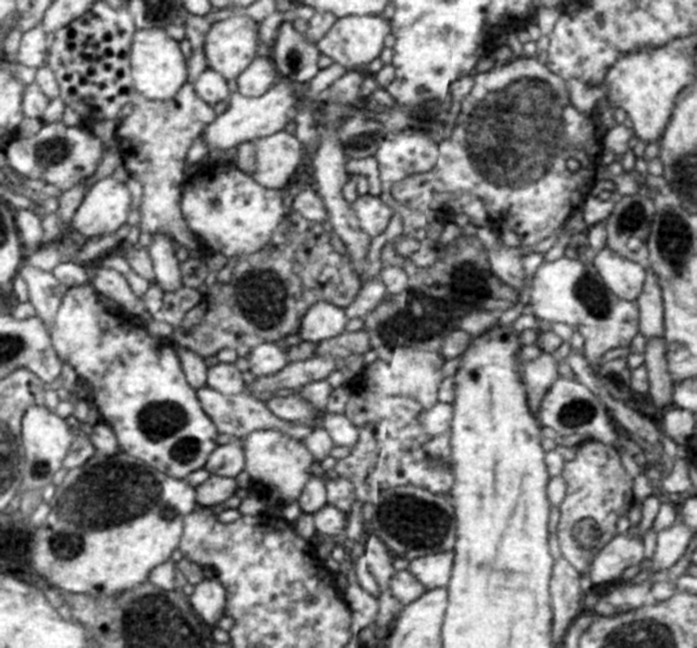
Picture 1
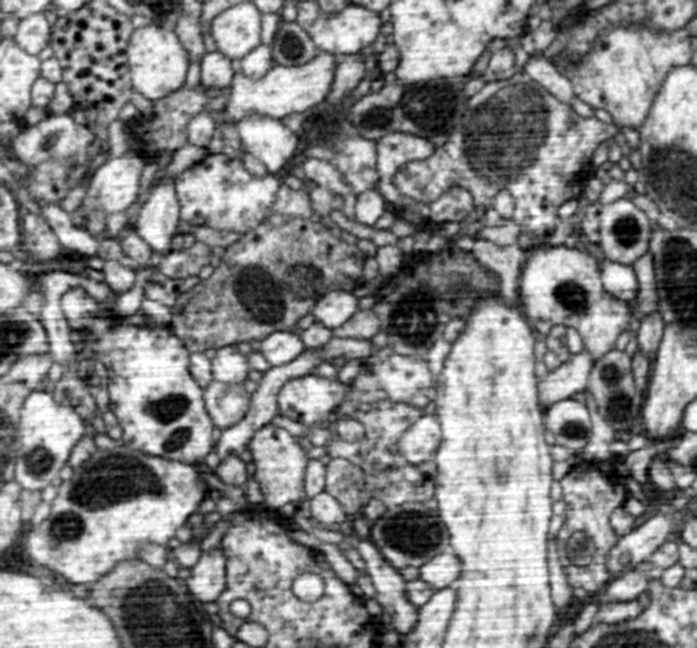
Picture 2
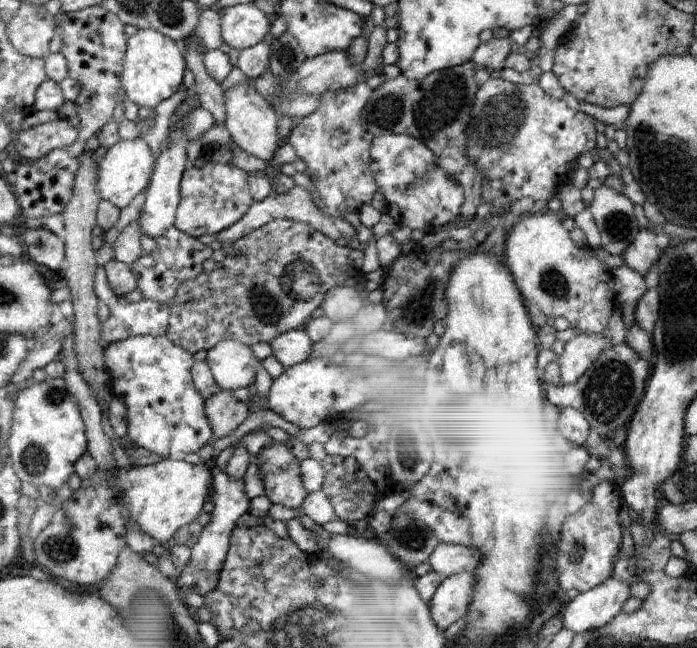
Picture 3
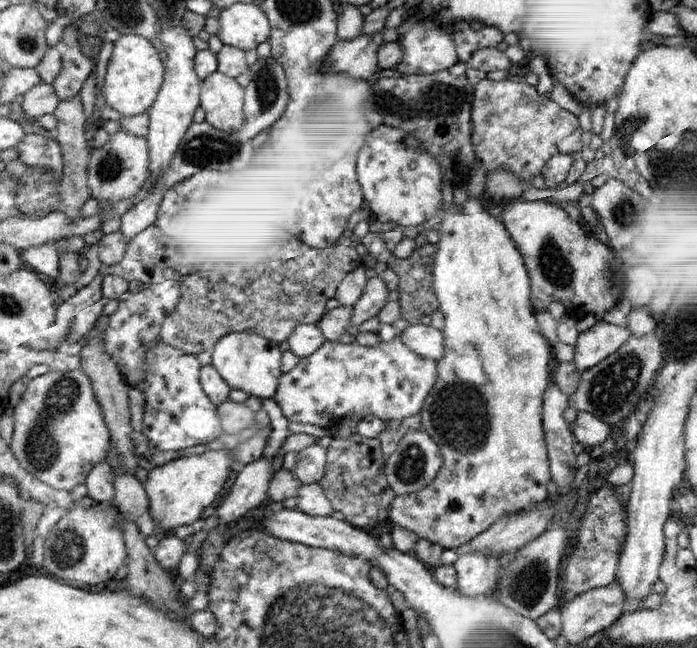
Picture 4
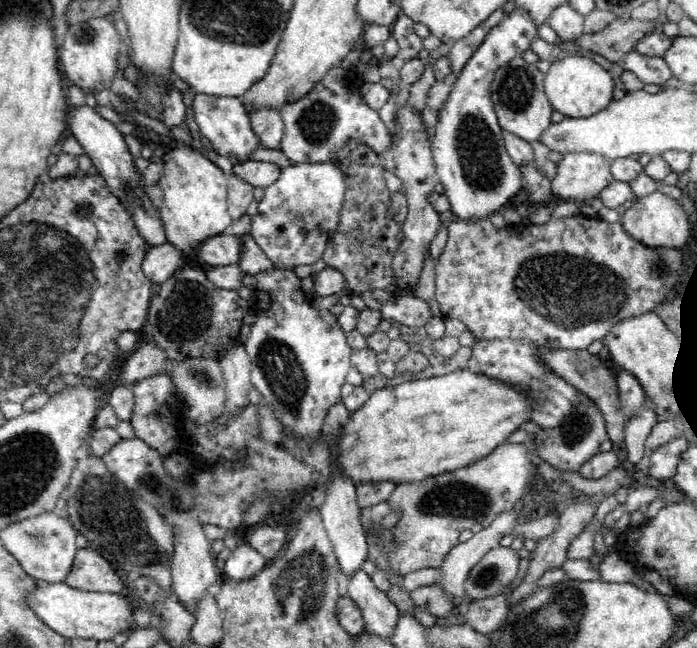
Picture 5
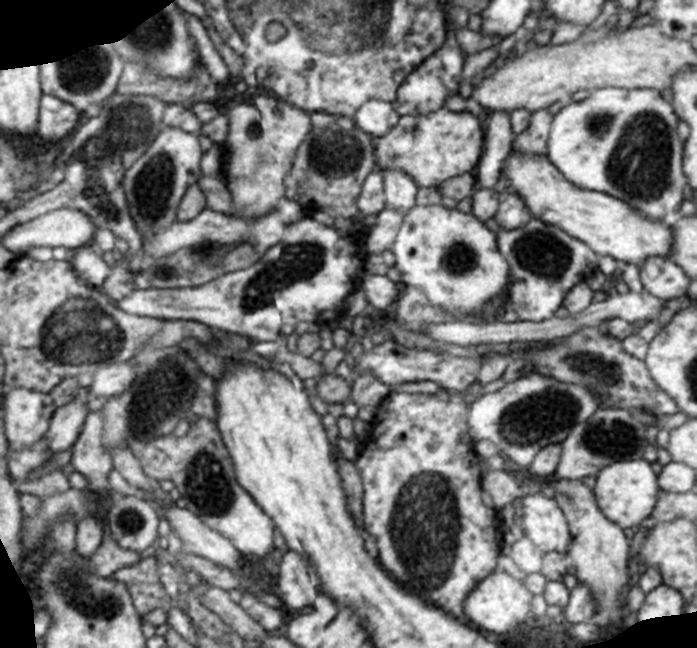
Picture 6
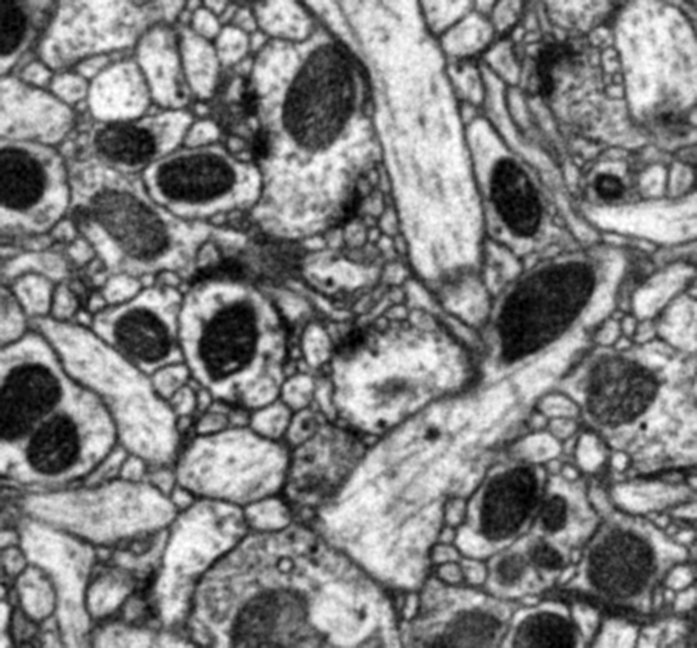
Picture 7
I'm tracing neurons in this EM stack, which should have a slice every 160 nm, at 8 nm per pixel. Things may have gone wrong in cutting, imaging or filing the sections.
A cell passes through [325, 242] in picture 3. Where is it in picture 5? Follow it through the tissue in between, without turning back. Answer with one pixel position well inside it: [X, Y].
[368, 236]

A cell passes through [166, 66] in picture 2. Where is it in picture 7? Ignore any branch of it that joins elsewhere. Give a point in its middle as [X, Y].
[119, 94]

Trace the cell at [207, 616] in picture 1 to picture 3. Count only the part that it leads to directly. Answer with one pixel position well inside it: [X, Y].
[209, 555]

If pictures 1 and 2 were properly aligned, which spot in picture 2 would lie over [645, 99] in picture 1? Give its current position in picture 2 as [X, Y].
[644, 110]

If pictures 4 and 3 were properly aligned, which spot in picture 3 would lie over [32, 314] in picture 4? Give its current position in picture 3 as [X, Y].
[42, 311]

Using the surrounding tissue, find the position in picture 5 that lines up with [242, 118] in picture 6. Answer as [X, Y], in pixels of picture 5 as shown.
[120, 390]

